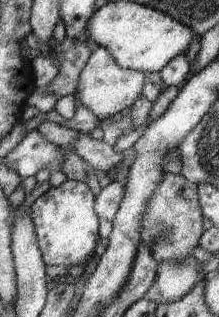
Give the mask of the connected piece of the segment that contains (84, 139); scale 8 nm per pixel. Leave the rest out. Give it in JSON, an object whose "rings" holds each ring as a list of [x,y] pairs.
{"rings":[[[80,132],[80,136],[72,141],[71,147],[83,161],[86,161],[87,165],[107,173],[116,170],[123,159],[122,153],[115,153],[109,144],[83,132]]]}

